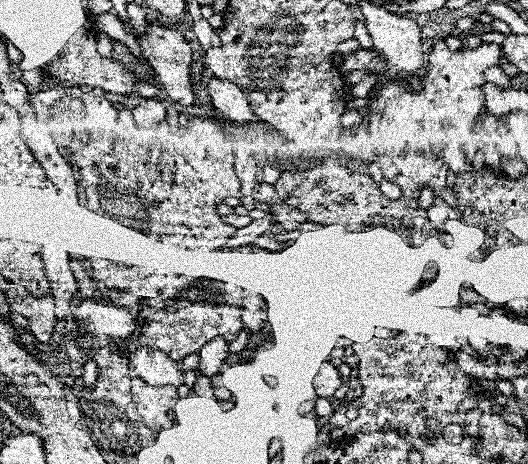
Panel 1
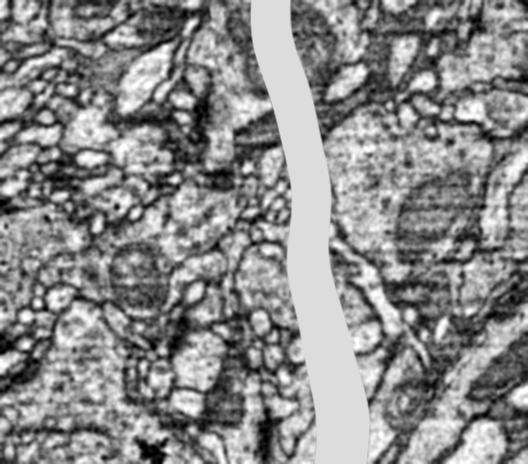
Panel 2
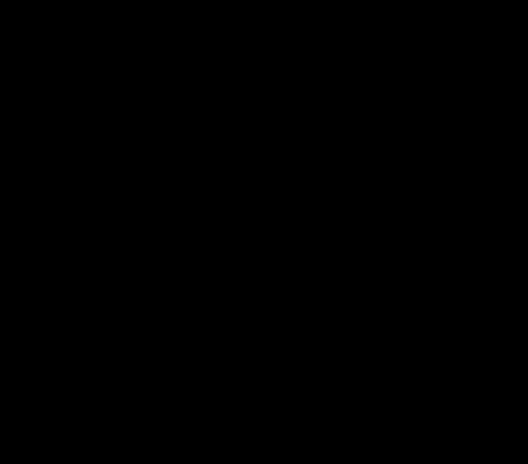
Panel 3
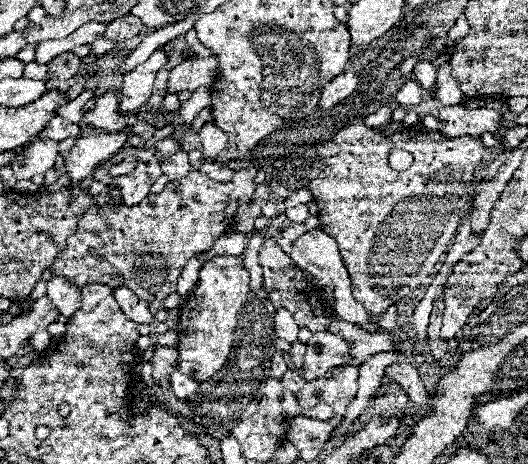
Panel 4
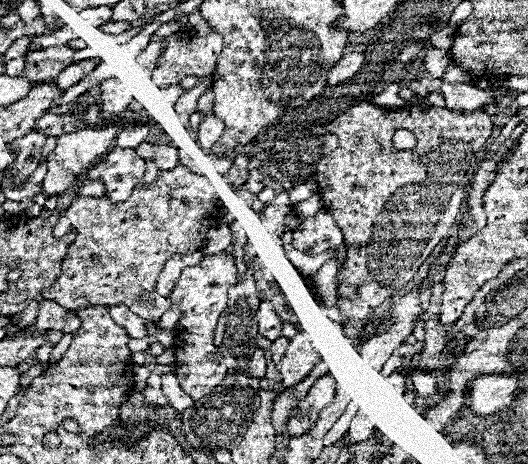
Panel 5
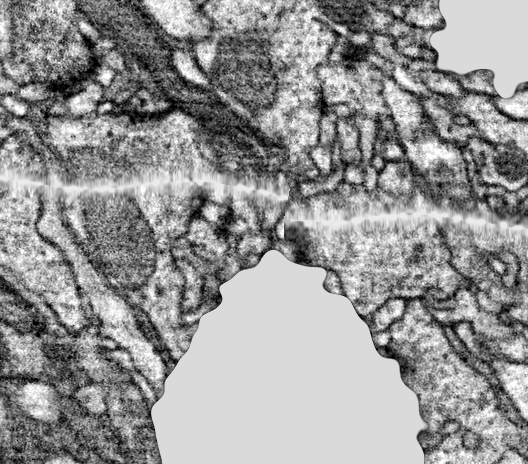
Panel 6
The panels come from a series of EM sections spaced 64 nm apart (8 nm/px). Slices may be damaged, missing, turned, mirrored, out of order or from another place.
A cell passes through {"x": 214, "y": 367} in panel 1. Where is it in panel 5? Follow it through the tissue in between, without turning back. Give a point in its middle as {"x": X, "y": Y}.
{"x": 270, "y": 325}

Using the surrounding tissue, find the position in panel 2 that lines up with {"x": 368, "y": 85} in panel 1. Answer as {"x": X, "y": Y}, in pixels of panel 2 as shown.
{"x": 175, "y": 113}

